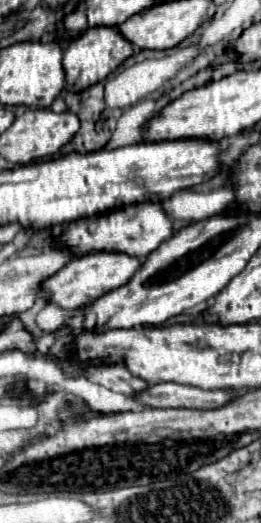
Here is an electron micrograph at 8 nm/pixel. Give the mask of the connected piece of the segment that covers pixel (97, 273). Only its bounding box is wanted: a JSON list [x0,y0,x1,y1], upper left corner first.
[40,252,140,310]

